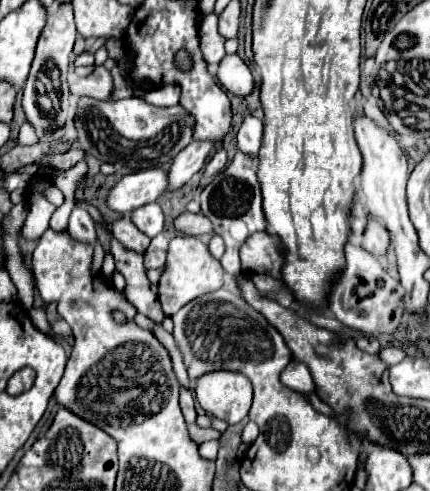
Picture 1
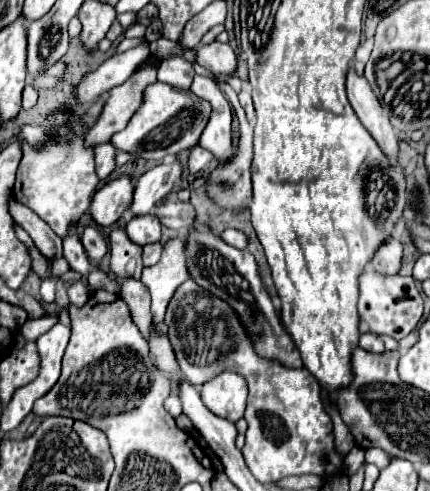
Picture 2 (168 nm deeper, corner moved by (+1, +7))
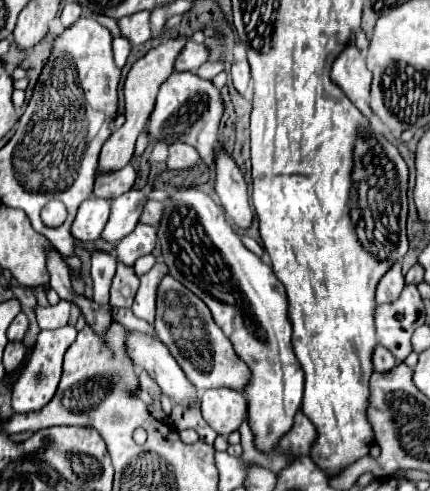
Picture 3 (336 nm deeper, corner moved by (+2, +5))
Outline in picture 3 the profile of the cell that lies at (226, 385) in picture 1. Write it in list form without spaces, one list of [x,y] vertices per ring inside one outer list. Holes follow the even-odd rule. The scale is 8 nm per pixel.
[[[209,389],[201,395],[201,413],[219,435],[229,435],[245,421],[247,401],[241,391]]]

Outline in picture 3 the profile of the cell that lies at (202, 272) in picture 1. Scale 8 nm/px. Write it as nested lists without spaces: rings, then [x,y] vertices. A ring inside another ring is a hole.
[[[155,263],[155,267],[141,277],[141,287],[133,303],[133,313],[135,317],[145,319],[147,323],[155,321],[155,285],[163,275],[167,275],[165,263]]]

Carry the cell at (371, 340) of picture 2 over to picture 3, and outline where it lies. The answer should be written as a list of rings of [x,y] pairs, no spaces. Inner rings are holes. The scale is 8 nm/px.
[[[377,345],[375,347],[375,355],[373,355],[373,365],[375,365],[377,373],[387,373],[387,371],[391,371],[397,365],[397,361],[385,347]]]

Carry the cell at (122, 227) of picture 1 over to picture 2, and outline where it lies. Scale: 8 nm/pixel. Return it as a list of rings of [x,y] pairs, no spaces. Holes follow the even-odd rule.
[[[116,225],[110,233],[110,245],[112,245],[112,261],[110,261],[110,273],[116,277],[118,285],[124,277],[140,277],[142,271],[142,247],[134,241],[130,241],[124,227]]]

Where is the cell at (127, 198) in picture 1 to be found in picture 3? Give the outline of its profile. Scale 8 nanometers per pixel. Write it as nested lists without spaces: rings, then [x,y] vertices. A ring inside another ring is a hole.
[[[89,197],[81,203],[77,217],[71,225],[71,235],[75,241],[95,241],[103,231],[103,223],[107,221],[107,211],[111,211],[111,201]]]

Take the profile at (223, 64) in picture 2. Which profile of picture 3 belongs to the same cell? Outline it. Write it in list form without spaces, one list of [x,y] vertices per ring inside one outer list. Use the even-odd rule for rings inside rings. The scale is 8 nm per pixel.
[[[187,41],[183,51],[175,59],[175,71],[197,71],[207,61],[207,49],[195,41]]]

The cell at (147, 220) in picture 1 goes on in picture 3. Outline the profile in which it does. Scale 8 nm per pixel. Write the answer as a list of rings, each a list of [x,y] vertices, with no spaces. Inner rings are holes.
[[[139,223],[133,233],[129,233],[125,239],[121,239],[121,241],[115,245],[117,261],[123,263],[123,265],[127,265],[127,267],[133,267],[133,263],[135,263],[139,257],[149,255],[149,253],[153,251],[155,243],[157,243],[155,227]]]

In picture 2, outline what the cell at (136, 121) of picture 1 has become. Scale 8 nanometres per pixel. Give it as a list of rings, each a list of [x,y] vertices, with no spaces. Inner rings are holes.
[[[156,81],[154,85],[148,85],[144,89],[142,105],[132,115],[126,129],[110,137],[110,143],[120,151],[130,153],[132,157],[142,157],[146,161],[164,161],[198,143],[200,133],[204,131],[204,125],[208,121],[208,113],[208,103],[192,97],[192,91],[180,91],[172,85]]]

